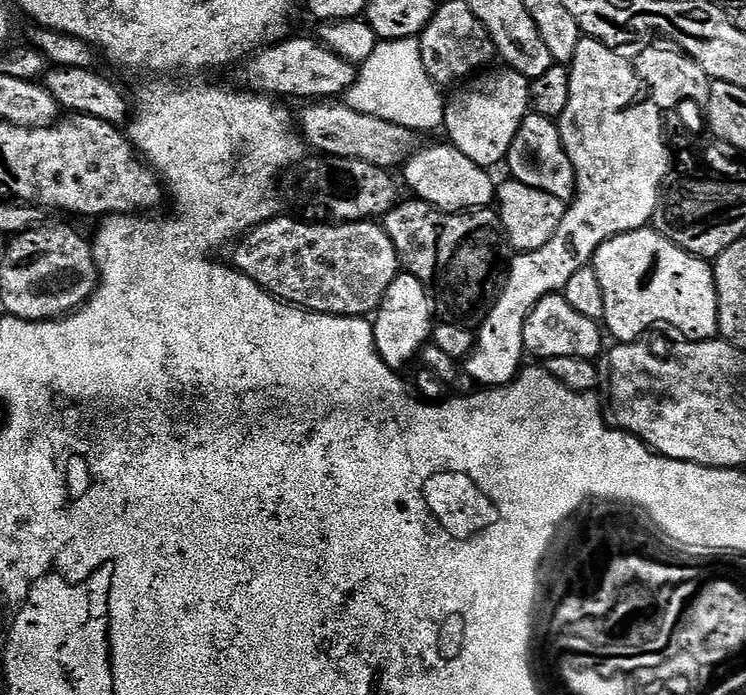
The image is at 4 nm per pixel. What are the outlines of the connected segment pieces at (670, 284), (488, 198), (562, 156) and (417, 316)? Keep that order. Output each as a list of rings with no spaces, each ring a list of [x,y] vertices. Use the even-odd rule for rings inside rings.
[[[651,227],[610,238],[596,251],[590,264],[596,269],[598,282],[602,282],[602,298],[606,298],[602,324],[613,341],[639,341],[651,324],[669,324],[689,341],[710,340],[719,333],[713,265],[682,250]]]
[[[443,142],[444,144],[432,144],[429,148],[424,146],[417,147],[409,160],[404,161],[402,165],[402,173],[404,172],[404,180],[408,183],[408,188],[413,197],[418,200],[424,200],[430,206],[434,206],[443,212],[470,212],[487,208],[496,199],[497,181],[492,181],[492,172],[487,168],[472,162],[470,158],[462,154],[451,142]]]
[[[535,114],[524,117],[522,126],[518,126],[514,140],[510,143],[506,159],[507,175],[522,182],[522,186],[534,186],[545,194],[554,194],[554,198],[568,202],[576,195],[576,175],[574,166],[566,154],[566,146],[560,137],[557,121],[547,120]]]
[[[401,271],[390,282],[390,290],[382,298],[379,308],[374,313],[372,333],[376,349],[386,366],[403,370],[412,359],[421,355],[425,345],[432,339],[434,327],[434,305],[428,287],[414,274]]]

